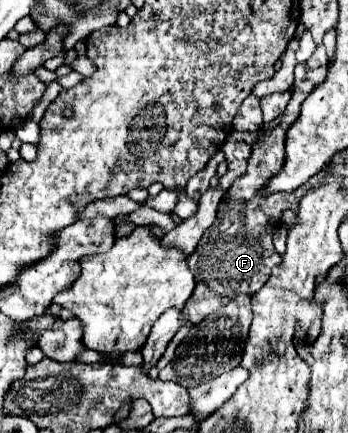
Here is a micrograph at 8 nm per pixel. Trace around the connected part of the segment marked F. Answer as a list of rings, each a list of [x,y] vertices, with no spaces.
[[[323,44],[317,46],[317,50],[309,60],[295,66],[293,98],[287,110],[283,112],[283,120],[277,124],[277,128],[271,128],[269,132],[263,132],[257,138],[251,150],[247,172],[241,178],[237,178],[233,186],[227,190],[225,198],[219,204],[217,220],[213,222],[211,228],[205,230],[197,250],[187,258],[187,266],[193,272],[197,286],[181,312],[183,326],[199,324],[203,318],[207,318],[207,314],[225,306],[241,292],[255,294],[267,282],[271,270],[281,260],[281,256],[273,248],[271,236],[275,228],[281,226],[283,210],[287,208],[297,210],[297,198],[301,198],[301,190],[295,190],[293,194],[273,194],[273,196],[261,196],[259,192],[261,186],[265,186],[265,182],[269,182],[269,178],[277,174],[277,170],[281,170],[285,160],[285,130],[297,120],[301,102],[315,90],[317,84],[321,84],[327,78],[327,66],[329,62]]]

